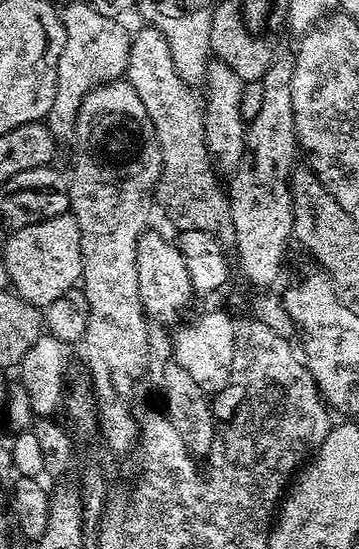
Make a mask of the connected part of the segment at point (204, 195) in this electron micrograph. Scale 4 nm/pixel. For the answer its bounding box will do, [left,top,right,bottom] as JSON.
[125,27,234,239]

